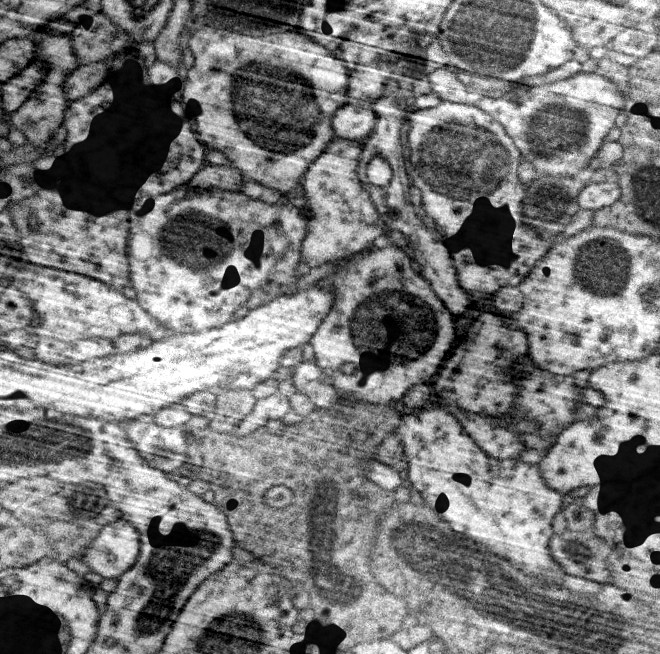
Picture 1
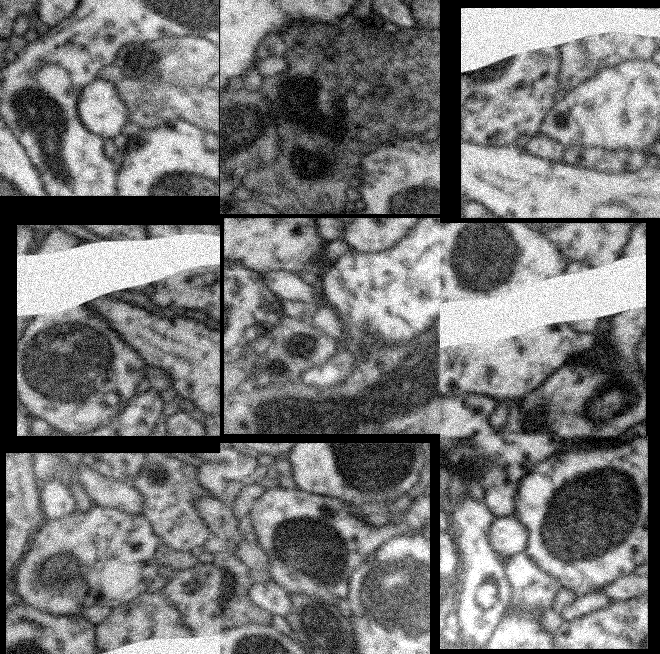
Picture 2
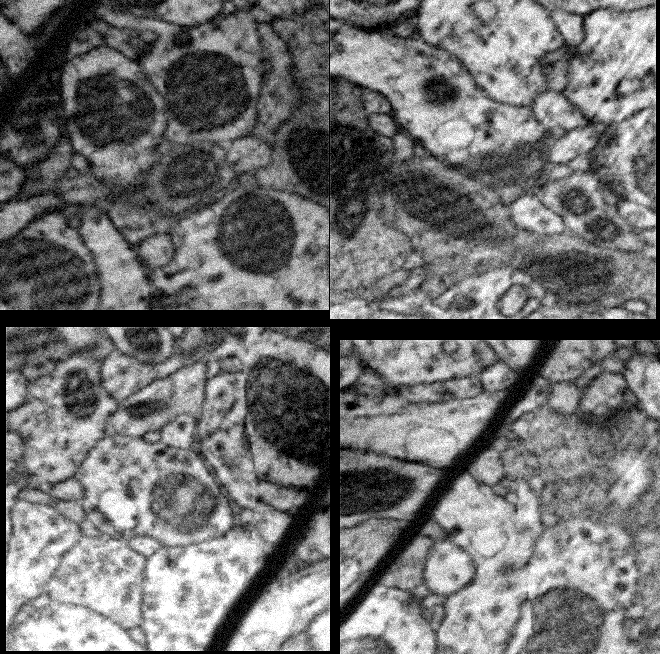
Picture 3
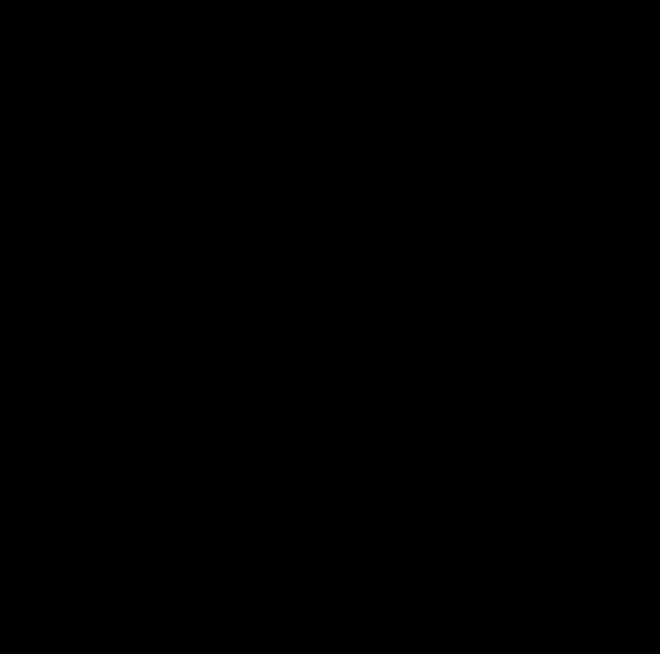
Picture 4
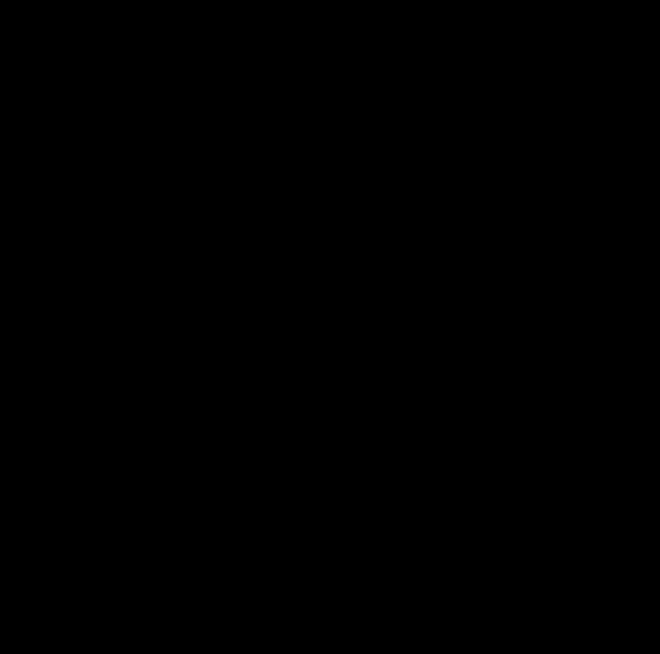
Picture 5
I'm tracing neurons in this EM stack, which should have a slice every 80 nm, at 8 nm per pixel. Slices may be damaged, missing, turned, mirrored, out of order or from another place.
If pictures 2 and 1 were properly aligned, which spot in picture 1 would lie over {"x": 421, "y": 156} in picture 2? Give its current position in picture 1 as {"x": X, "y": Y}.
{"x": 240, "y": 570}

